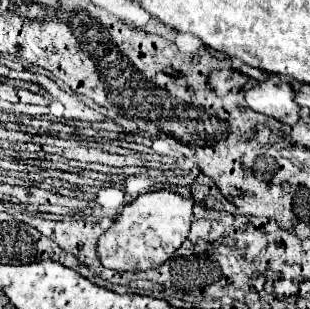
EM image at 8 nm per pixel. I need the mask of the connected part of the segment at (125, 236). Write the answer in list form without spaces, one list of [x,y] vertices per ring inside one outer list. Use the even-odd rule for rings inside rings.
[[[171,190],[145,192],[115,218],[115,226],[99,238],[99,260],[105,268],[117,272],[149,270],[163,264],[183,244],[193,222],[193,198],[185,198]]]

